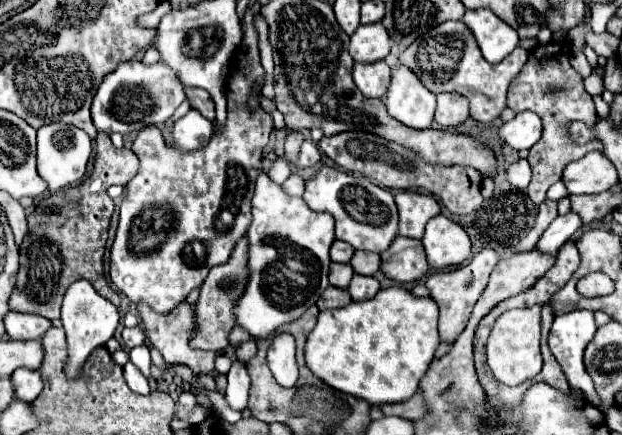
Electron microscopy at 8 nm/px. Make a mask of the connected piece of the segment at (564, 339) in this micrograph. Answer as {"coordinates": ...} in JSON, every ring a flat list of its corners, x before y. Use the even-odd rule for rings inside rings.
{"coordinates":[[573,310,573,312,567,312,567,314,555,316,551,332,549,332,549,348,551,348,553,356,555,356,555,360,561,364,571,388,579,388,585,394,585,400,589,404,599,406,599,396,595,392,593,380,591,380,591,376,587,374,587,370,583,366,583,350,591,342,595,330,597,330,597,326,595,326,591,310]]}

